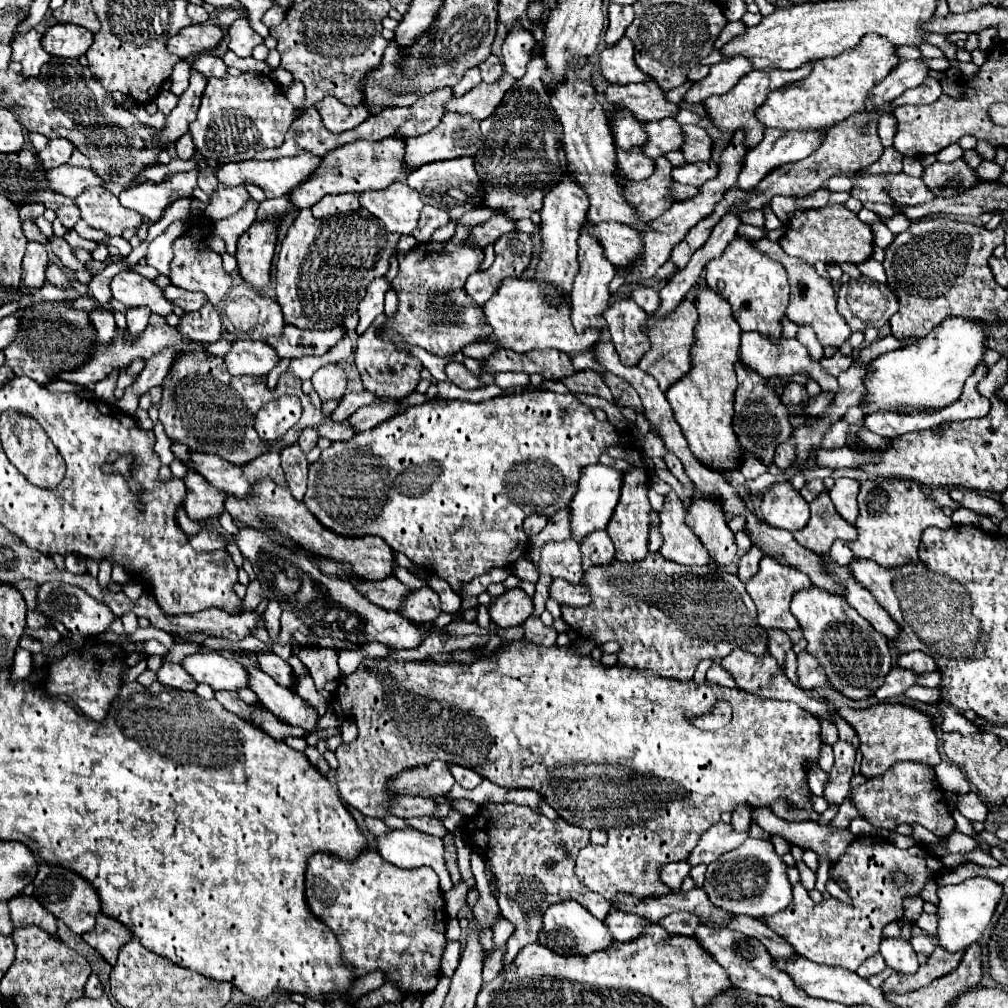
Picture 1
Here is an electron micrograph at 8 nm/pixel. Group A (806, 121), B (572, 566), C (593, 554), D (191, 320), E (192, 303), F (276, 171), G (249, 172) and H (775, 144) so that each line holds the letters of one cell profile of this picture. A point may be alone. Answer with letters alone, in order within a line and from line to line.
A
B
C
D
E
F G
H

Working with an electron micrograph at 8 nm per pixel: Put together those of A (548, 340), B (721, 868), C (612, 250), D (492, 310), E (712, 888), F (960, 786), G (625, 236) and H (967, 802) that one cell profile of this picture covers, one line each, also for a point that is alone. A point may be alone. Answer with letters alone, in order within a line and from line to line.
A D
B E
C G
F
H

